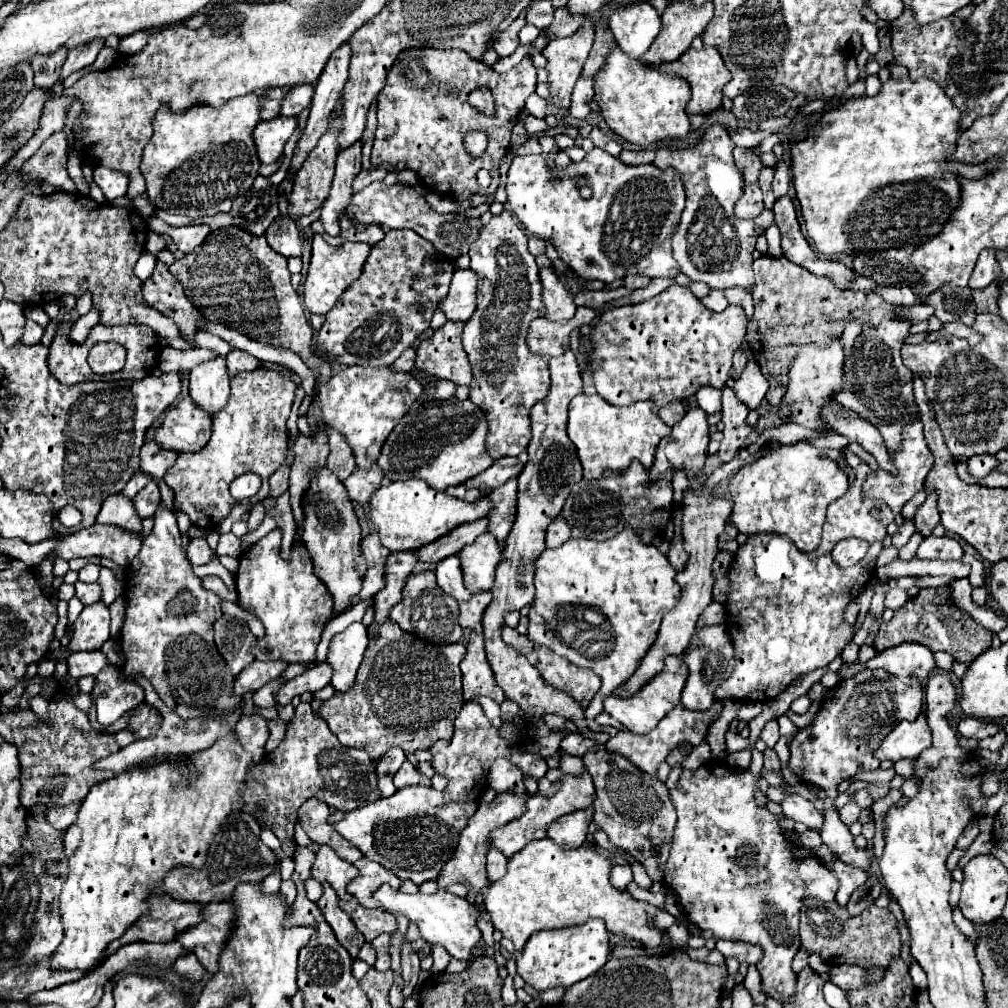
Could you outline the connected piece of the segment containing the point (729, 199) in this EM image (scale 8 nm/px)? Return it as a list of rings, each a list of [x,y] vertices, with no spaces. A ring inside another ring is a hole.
[[[712,125],[698,145],[684,151],[660,149],[656,151],[654,165],[658,169],[674,167],[686,189],[686,209],[682,221],[672,237],[674,259],[682,267],[682,273],[692,281],[708,283],[712,289],[754,285],[752,251],[756,245],[754,221],[736,219],[734,205],[742,197],[742,173],[732,159],[734,143],[722,125]]]

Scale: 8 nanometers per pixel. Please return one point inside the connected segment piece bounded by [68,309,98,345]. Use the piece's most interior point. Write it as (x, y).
(80, 329)

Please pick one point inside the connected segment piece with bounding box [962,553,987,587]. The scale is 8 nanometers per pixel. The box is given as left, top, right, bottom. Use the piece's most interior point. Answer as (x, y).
(978, 573)

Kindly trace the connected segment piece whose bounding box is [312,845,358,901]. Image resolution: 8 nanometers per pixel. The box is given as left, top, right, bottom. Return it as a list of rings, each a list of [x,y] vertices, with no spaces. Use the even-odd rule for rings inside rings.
[[[320,847],[314,867],[312,867],[312,877],[318,883],[328,883],[340,899],[352,899],[352,895],[346,893],[346,885],[358,875],[358,869],[346,861],[342,861],[334,849],[330,847]]]

